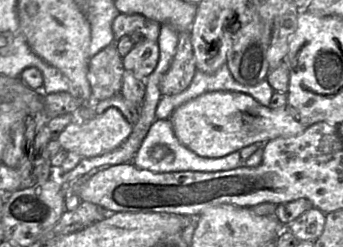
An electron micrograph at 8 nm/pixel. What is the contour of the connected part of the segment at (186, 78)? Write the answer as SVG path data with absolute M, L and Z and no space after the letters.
M190 30L179 33L175 55L160 82L162 96L181 93L192 82L197 71Z

